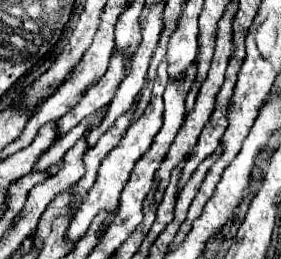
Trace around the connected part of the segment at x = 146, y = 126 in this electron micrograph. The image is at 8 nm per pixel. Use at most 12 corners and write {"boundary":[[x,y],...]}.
{"boundary":[[160,63],[152,101],[98,169],[68,227],[80,241],[102,209],[114,211],[136,161],[162,127],[168,73]]}

